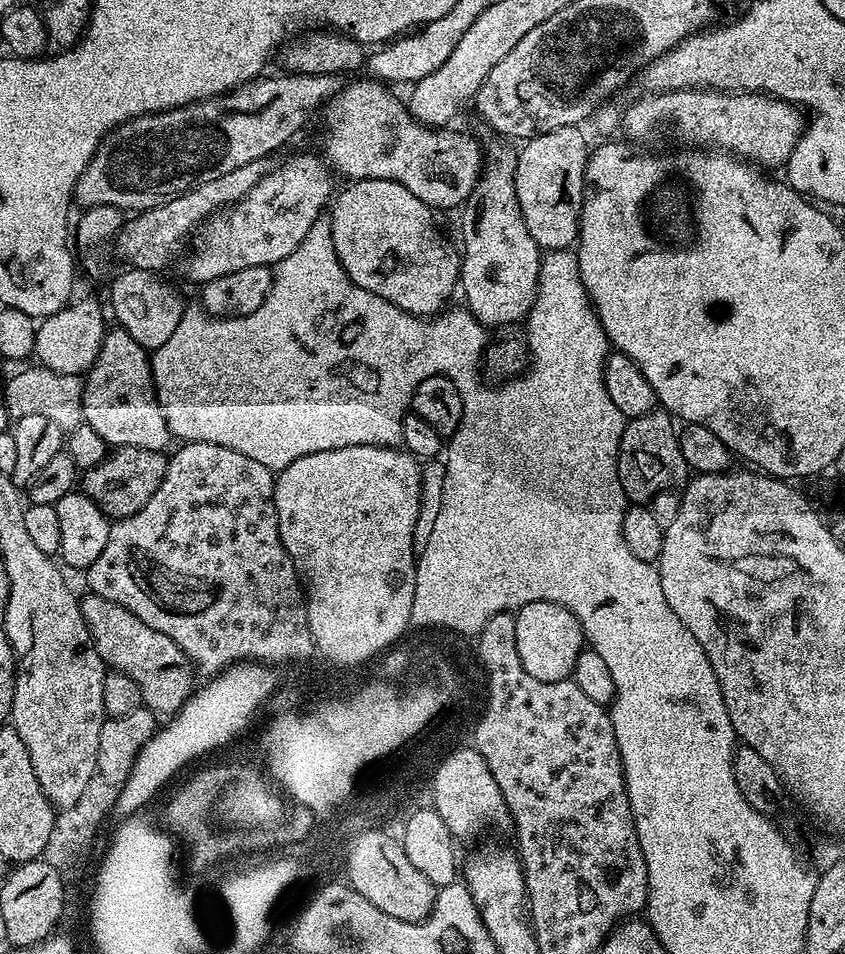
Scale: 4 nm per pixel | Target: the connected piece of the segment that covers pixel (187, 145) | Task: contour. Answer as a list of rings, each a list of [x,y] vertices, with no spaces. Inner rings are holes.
[[[283,74],[284,76],[261,75],[259,78],[250,80],[240,87],[225,92],[222,96],[217,96],[211,100],[196,100],[192,104],[183,104],[177,108],[167,108],[164,112],[146,112],[142,116],[136,116],[132,120],[119,124],[117,128],[112,129],[107,136],[101,140],[100,145],[96,147],[96,152],[90,158],[86,170],[76,180],[76,190],[74,200],[77,205],[84,208],[93,208],[94,206],[114,206],[117,210],[143,210],[153,208],[159,204],[165,204],[167,200],[178,198],[178,194],[186,194],[194,186],[202,182],[210,182],[210,178],[222,178],[222,174],[230,174],[230,170],[238,170],[238,166],[246,166],[246,162],[254,162],[271,157],[271,152],[276,152],[312,115],[319,113],[323,105],[327,104],[337,92],[340,91],[342,84],[335,76],[311,76],[310,74]]]

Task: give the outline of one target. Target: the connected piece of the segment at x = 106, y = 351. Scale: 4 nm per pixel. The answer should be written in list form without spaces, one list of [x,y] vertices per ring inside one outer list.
[[[121,326],[113,327],[109,327],[105,331],[104,341],[98,350],[98,358],[83,381],[83,423],[88,424],[90,430],[94,430],[94,434],[98,434],[98,438],[104,440],[105,445],[115,446],[116,448],[138,446],[142,450],[164,452],[167,449],[168,440],[170,441],[170,433],[160,404],[156,401],[156,386],[152,382],[152,361],[149,349],[139,345],[126,329]]]

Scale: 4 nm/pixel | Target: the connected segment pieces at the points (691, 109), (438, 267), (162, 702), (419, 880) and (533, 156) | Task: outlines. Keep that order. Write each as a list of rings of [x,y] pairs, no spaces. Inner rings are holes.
[[[679,88],[641,97],[622,112],[622,132],[629,136],[629,141],[673,140],[680,144],[676,146],[719,146],[764,170],[783,169],[787,165],[806,127],[805,117],[797,105],[758,92]]]
[[[353,180],[347,186],[349,188],[344,188],[341,192],[339,189],[338,195],[330,204],[334,250],[338,254],[338,262],[342,266],[342,270],[346,270],[348,277],[358,286],[362,286],[362,290],[370,290],[370,294],[378,294],[378,298],[386,298],[386,302],[398,306],[404,312],[409,312],[411,316],[431,318],[445,311],[446,305],[449,303],[447,300],[451,298],[452,291],[454,293],[457,291],[460,282],[461,253],[458,251],[455,243],[452,245],[451,242],[436,229],[436,220],[432,217],[435,216],[433,209],[423,204],[418,198],[414,198],[414,194],[410,194],[410,190],[406,190],[406,186],[402,186],[398,182],[390,182],[389,180]]]
[[[91,594],[85,597],[80,600],[80,609],[92,636],[92,645],[105,665],[113,672],[134,678],[134,682],[138,682],[143,707],[149,708],[157,717],[176,715],[198,684],[197,669],[186,653],[169,636],[146,626],[146,622],[142,622],[142,618],[134,615],[121,601],[103,600],[101,596]]]
[[[377,830],[362,831],[350,844],[346,880],[351,888],[362,894],[362,898],[366,898],[366,902],[402,922],[416,924],[429,916],[438,888],[422,874],[422,870],[414,868],[403,843],[395,835]]]
[[[576,126],[550,130],[546,134],[527,141],[519,149],[516,157],[518,206],[522,210],[526,230],[530,230],[530,238],[534,238],[536,245],[545,253],[562,252],[571,249],[578,240],[580,208],[584,204],[586,195],[584,175],[586,174],[586,166],[590,155],[590,144],[584,141],[584,136],[580,131],[581,129]]]

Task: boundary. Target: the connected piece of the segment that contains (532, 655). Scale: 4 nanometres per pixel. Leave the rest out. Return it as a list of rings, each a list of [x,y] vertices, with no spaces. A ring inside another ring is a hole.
[[[530,602],[515,609],[514,638],[518,646],[518,658],[526,674],[530,674],[530,678],[538,678],[538,682],[569,679],[581,652],[586,648],[584,631],[580,629],[578,618],[554,602]]]

